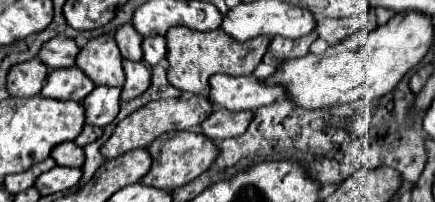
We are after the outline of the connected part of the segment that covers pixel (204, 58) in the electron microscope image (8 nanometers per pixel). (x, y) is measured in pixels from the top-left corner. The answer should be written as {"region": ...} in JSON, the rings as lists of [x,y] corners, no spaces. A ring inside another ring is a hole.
{"region":[[[173,27],[167,35],[167,61],[169,61],[169,69],[167,69],[167,77],[169,83],[181,91],[189,91],[195,95],[207,93],[207,81],[211,75],[215,73],[225,73],[225,75],[253,75],[255,67],[261,63],[267,45],[269,45],[269,37],[259,35],[247,43],[237,43],[235,39],[231,39],[227,33],[223,33],[221,29],[215,31],[193,31],[189,27]],[[253,47],[253,53],[247,53],[247,49]]]}

